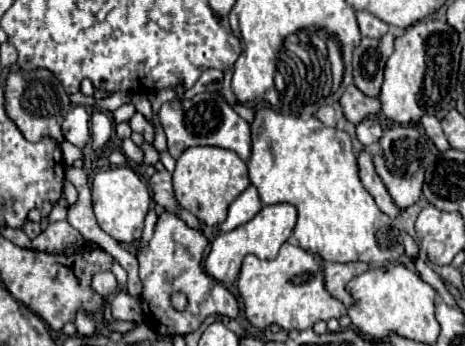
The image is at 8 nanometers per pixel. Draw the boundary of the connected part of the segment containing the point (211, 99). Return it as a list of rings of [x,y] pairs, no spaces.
[[[206,92],[206,94],[196,94],[192,100],[166,102],[166,104],[162,104],[158,116],[160,116],[162,128],[166,132],[168,152],[174,160],[180,158],[180,154],[190,146],[218,146],[218,148],[236,152],[242,160],[248,160],[248,156],[250,156],[250,146],[252,146],[250,144],[252,142],[250,126],[220,96]]]

